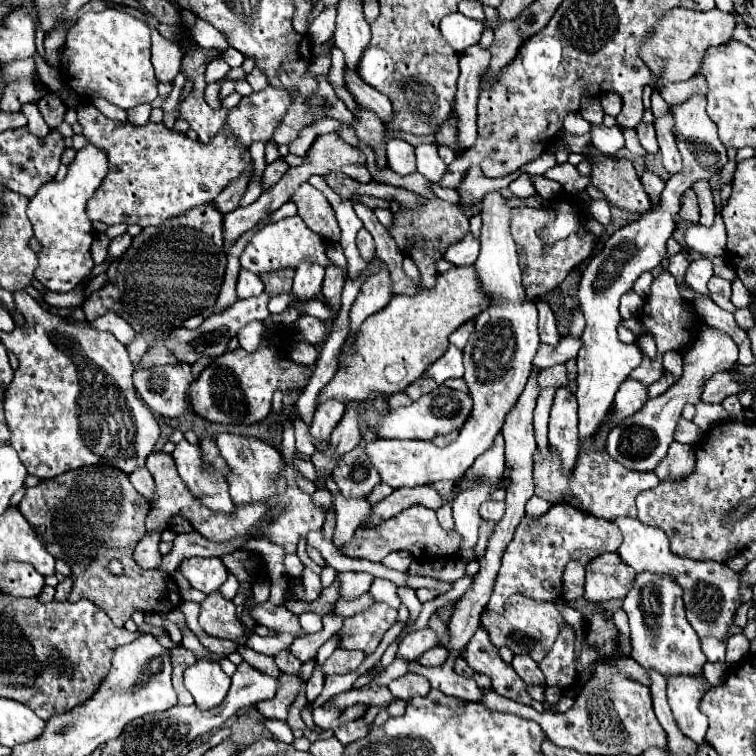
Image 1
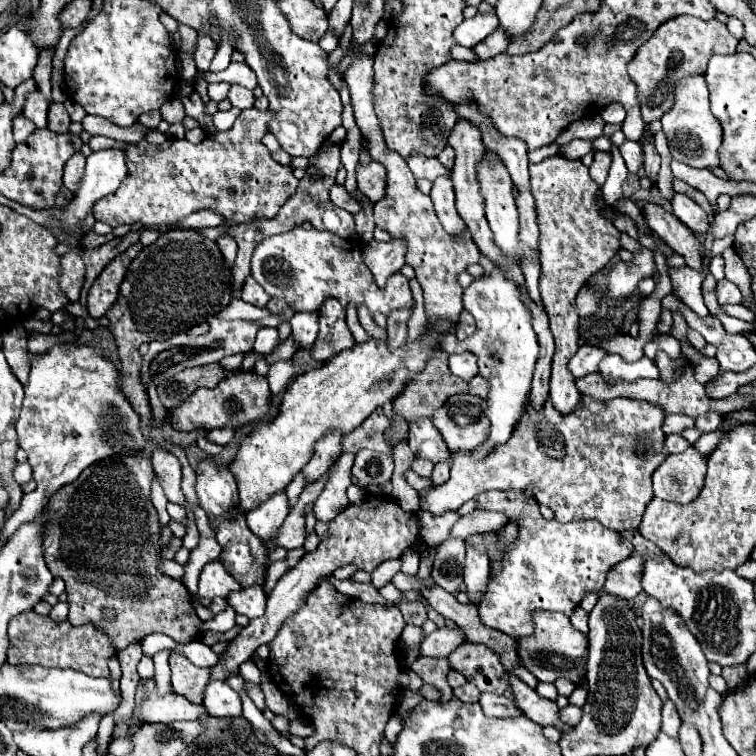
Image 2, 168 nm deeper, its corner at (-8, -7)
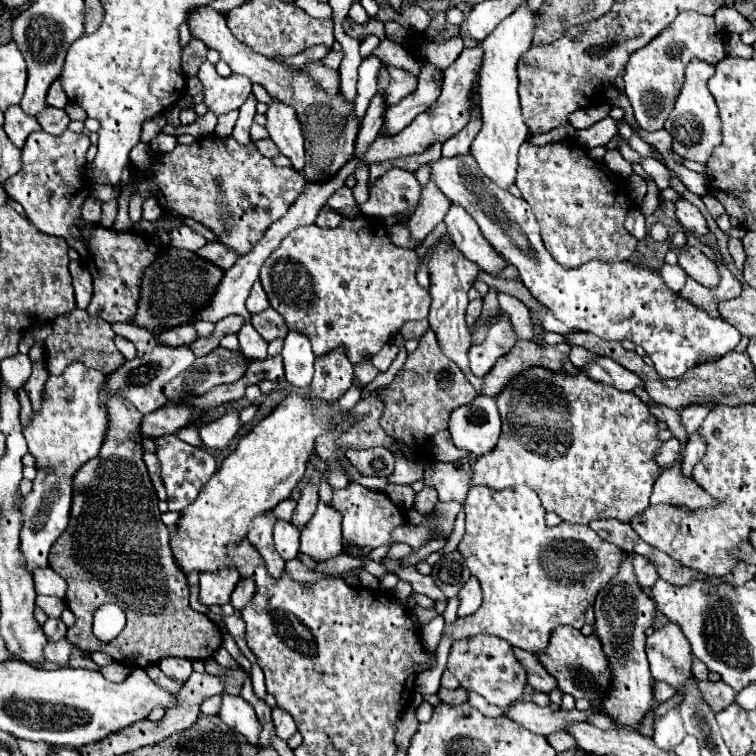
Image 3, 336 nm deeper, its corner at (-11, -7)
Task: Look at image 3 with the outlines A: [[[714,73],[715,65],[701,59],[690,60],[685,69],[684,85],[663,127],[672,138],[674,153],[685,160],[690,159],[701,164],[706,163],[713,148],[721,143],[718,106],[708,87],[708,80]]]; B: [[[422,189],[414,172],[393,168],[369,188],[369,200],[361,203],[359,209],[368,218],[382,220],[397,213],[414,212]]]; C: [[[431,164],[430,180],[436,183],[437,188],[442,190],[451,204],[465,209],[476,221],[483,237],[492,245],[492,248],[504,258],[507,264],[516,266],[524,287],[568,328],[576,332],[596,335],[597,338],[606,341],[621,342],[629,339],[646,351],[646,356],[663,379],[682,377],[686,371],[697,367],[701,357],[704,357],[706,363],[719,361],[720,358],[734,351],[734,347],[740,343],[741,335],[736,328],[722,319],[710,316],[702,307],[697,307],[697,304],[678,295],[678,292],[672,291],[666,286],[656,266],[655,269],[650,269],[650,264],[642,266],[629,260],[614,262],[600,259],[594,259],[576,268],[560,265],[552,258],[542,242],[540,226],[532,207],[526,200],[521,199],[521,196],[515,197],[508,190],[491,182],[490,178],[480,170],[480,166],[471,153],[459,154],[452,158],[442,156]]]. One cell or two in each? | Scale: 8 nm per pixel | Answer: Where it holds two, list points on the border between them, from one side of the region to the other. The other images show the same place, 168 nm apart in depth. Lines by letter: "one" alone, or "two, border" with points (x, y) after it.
A: one
B: one
C: one

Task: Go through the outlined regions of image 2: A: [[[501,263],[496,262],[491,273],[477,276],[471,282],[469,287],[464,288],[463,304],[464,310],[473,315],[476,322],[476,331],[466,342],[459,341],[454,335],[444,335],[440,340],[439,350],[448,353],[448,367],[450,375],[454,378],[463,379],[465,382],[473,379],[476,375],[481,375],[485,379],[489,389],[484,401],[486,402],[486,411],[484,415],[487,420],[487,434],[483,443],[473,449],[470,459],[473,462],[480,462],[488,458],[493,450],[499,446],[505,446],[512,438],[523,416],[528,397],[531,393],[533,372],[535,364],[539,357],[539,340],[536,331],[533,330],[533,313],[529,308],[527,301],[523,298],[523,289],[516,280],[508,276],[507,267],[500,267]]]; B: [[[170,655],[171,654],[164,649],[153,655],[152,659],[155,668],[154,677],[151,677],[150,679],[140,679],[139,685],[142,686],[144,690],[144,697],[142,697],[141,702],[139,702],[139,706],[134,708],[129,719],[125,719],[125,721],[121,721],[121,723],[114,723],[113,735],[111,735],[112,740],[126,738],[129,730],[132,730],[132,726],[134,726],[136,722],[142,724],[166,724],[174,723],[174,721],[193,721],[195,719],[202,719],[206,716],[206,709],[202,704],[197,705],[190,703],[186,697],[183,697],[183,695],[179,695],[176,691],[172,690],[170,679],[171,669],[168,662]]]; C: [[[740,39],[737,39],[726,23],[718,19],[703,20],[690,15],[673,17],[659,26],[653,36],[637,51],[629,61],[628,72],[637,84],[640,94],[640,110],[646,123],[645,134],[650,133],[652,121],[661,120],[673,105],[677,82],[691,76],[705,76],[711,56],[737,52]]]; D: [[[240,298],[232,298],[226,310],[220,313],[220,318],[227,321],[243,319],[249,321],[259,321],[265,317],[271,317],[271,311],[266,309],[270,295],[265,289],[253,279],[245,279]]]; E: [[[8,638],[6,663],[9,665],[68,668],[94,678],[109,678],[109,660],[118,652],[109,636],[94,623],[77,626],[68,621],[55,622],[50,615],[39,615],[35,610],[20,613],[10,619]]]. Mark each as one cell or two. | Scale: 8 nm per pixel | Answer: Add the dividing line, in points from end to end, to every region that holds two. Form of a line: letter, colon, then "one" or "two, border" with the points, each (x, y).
A: two, border (448, 354), (469, 350), (477, 361), (478, 374)
B: two, border (153, 677), (157, 689), (162, 694), (171, 690)
C: one
D: two, border (240, 297), (245, 302), (265, 307)
E: one

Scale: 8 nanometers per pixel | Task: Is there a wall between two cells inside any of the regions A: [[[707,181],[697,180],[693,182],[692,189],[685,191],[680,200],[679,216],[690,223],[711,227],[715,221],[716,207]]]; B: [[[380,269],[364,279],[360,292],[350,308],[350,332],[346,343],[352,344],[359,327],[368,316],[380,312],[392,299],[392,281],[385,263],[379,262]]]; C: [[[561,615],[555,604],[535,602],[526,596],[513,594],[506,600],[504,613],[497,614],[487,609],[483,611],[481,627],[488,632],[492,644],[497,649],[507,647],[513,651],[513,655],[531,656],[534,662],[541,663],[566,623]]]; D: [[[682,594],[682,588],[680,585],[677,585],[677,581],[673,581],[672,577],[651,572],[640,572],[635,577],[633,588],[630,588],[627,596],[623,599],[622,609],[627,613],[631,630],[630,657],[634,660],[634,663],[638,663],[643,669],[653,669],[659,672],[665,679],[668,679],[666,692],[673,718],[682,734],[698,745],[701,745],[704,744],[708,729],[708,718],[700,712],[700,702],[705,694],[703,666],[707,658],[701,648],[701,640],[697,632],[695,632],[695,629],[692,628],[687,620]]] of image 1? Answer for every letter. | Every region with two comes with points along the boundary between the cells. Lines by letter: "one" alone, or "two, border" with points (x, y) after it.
A: two, border (691, 190), (695, 193), (698, 205), (698, 222)
B: one
C: one
D: two, border (668, 679), (675, 675), (690, 675), (703, 680)

